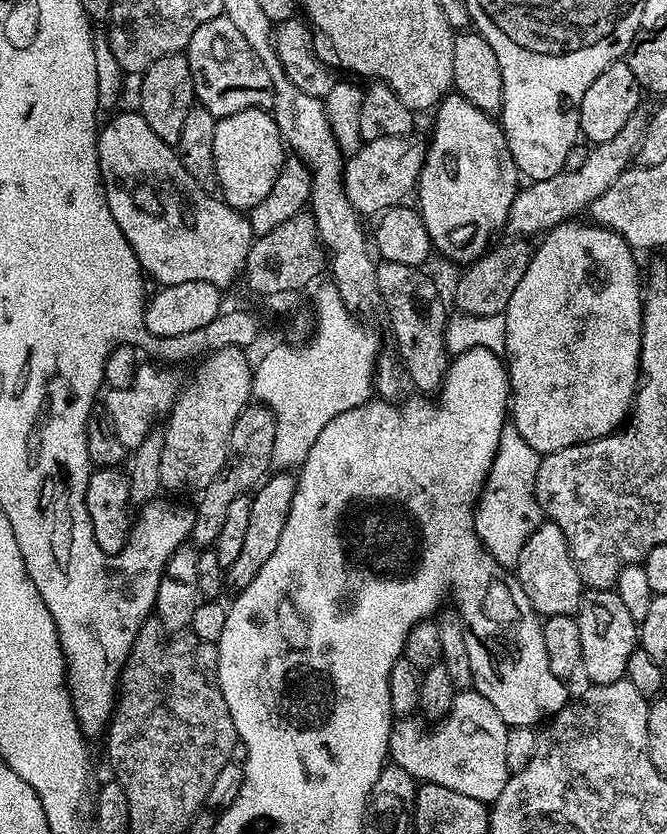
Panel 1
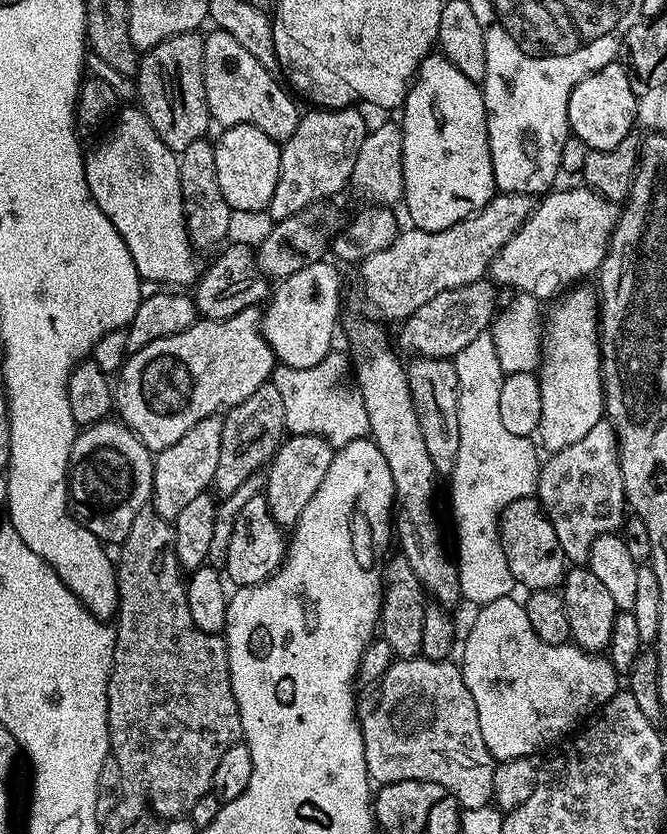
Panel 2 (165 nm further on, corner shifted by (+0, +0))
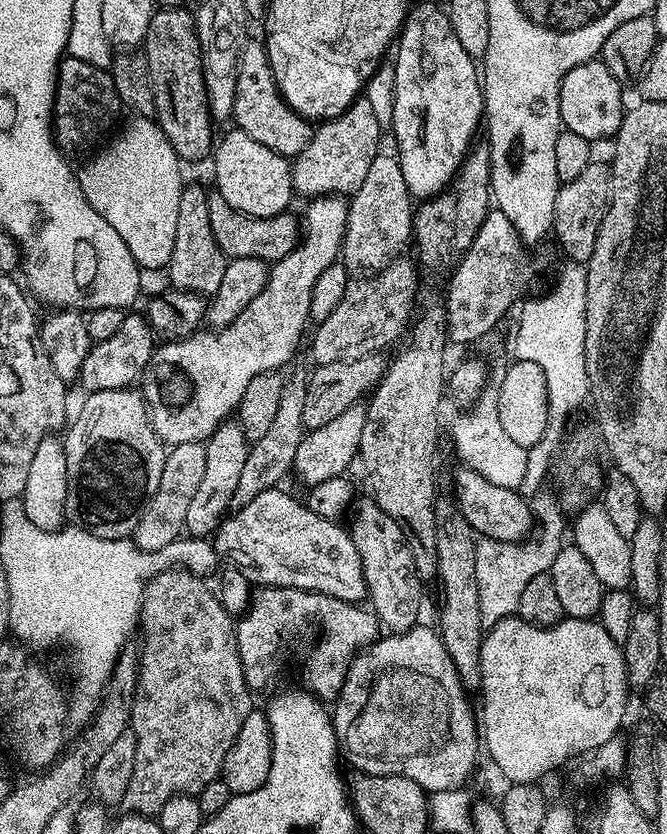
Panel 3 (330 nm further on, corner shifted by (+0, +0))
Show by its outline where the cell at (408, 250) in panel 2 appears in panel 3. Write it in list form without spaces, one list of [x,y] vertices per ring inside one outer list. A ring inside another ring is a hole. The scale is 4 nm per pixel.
[[[404,259],[391,260],[381,272],[349,279],[342,300],[334,312],[315,325],[317,328],[312,336],[312,356],[317,365],[383,353],[383,348],[390,347],[403,332],[405,335],[417,307],[416,291],[420,288],[420,280],[416,277],[415,266]]]

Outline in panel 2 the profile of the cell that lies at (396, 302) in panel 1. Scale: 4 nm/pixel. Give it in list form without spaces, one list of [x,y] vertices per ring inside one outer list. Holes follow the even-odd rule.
[[[417,356],[407,361],[406,367],[418,426],[422,426],[430,462],[434,462],[437,477],[451,477],[454,462],[458,462],[458,374],[455,363],[451,359]]]

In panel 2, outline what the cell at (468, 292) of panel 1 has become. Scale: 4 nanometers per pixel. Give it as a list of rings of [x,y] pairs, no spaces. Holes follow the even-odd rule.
[[[487,279],[475,280],[466,286],[458,286],[454,290],[442,290],[442,294],[434,294],[426,306],[418,306],[414,314],[399,325],[400,344],[413,357],[429,356],[439,360],[454,358],[462,346],[467,346],[478,334],[489,331],[490,325],[498,311],[496,304],[495,283]]]

